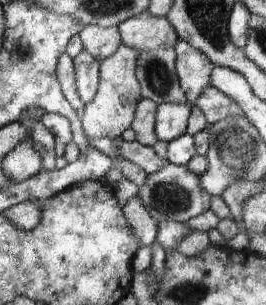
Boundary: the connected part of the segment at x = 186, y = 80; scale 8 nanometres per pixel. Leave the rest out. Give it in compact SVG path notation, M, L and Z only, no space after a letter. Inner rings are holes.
M182 38L178 39L174 49L177 52L178 82L189 103L194 105L203 90L211 85L212 62L196 48Z

